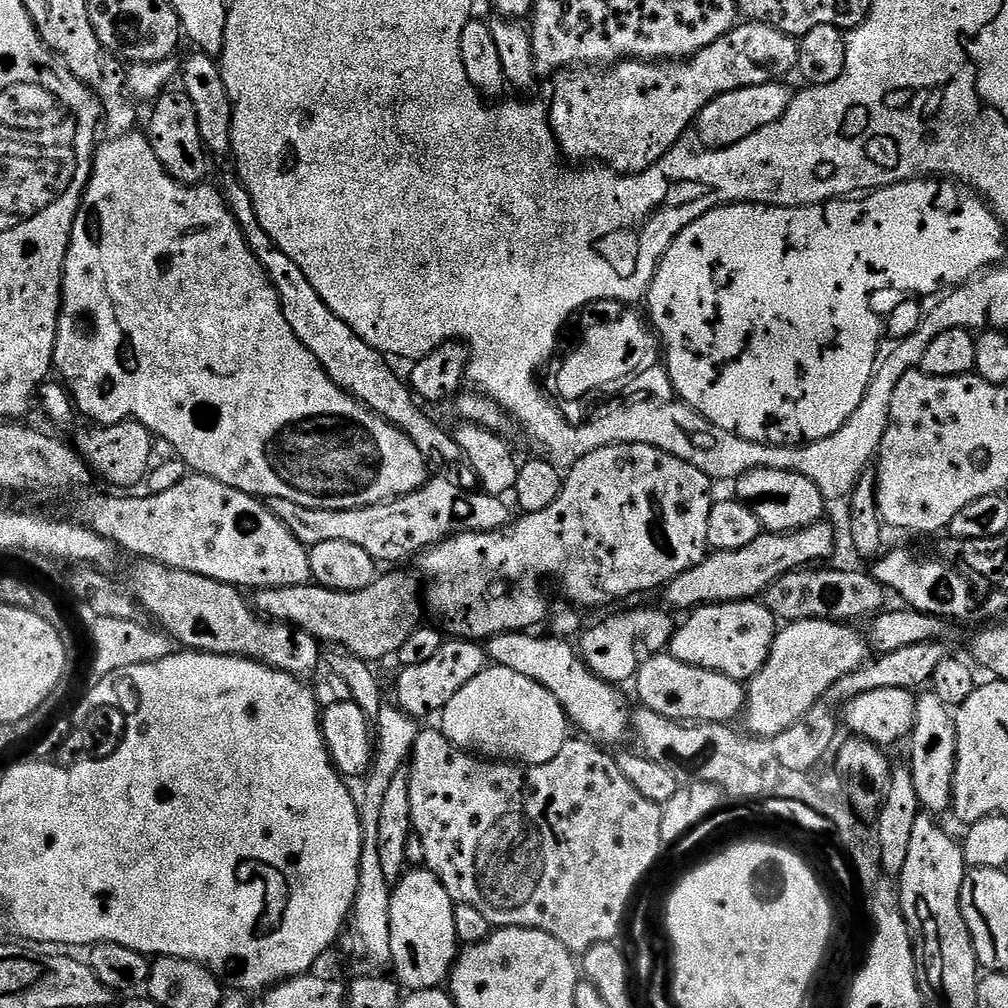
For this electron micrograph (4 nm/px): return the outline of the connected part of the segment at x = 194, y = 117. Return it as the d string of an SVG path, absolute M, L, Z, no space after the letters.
M166 90L156 97L151 105L152 117L148 120L146 135L152 144L158 162L174 179L183 184L203 184L208 177L208 159L210 153L204 146L202 130L198 130L198 114L194 114L194 102L183 90Z

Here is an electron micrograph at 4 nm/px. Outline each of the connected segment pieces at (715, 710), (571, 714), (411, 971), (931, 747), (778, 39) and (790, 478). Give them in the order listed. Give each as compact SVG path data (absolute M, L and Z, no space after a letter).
M661 654L646 661L636 674L634 687L643 707L654 710L654 714L662 714L662 718L681 722L731 725L732 719L735 716L737 719L746 707L746 688L741 681L678 662L671 654Z
M527 631L522 632L503 632L500 636L494 636L491 640L487 641L486 649L487 649L487 659L491 661L493 665L497 668L509 668L510 670L514 670L518 674L522 674L522 678L530 678L534 682L538 682L542 685L546 690L550 690L550 694L554 694L554 698L558 698L558 702L562 706L562 710L568 716L569 721L573 725L576 724L578 727L581 728L583 735L587 737L587 739L601 745L601 746L612 746L608 744L616 744L619 742L620 739L623 738L624 735L629 735L630 732L630 707L628 708L628 704L624 701L624 696L619 687L615 684L608 684L602 678L598 678L589 670L586 666L586 662L584 661L583 656L580 655L577 645L575 643L569 642L567 639L564 638L553 638L551 635L548 636L532 636L536 634L529 634Z
M427 867L405 871L393 887L390 898L390 968L396 971L395 979L409 993L439 988L451 977L458 955L455 909L456 904L450 894L446 894L446 886L442 886Z
M924 690L916 698L916 725L912 727L910 743L907 745L908 757L906 763L912 769L912 781L914 790L918 790L920 807L928 814L941 814L948 812L952 806L952 787L954 786L954 774L956 773L956 717L953 709L938 698L931 690Z
M740 22L735 28L731 28L725 36L718 38L718 42L710 42L697 56L691 57L687 62L682 60L621 60L611 66L576 66L571 70L564 70L555 77L556 89L552 92L552 104L550 103L550 119L552 132L556 136L556 142L560 146L561 153L572 162L599 162L601 165L616 169L621 174L635 174L644 172L650 166L654 166L668 153L671 148L681 143L680 135L693 127L694 121L701 110L714 98L726 94L730 90L738 90L746 86L762 86L785 79L787 72L795 73L800 62L800 46L795 36L787 36L782 30L778 30L769 24L757 24L755 22Z
M755 468L737 478L734 482L735 499L749 505L760 519L760 526L766 532L797 532L811 524L825 519L826 501L822 490L797 472L777 468Z

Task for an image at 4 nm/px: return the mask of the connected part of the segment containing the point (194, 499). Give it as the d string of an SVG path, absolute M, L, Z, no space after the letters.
M189 474L178 486L144 496L136 494L112 494L116 496L92 496L84 508L83 523L117 549L140 556L141 561L165 564L176 572L189 572L216 580L220 584L232 584L241 590L261 588L289 588L307 584L312 580L308 548L290 532L269 509L263 499L234 490L226 482L218 482L212 476Z

